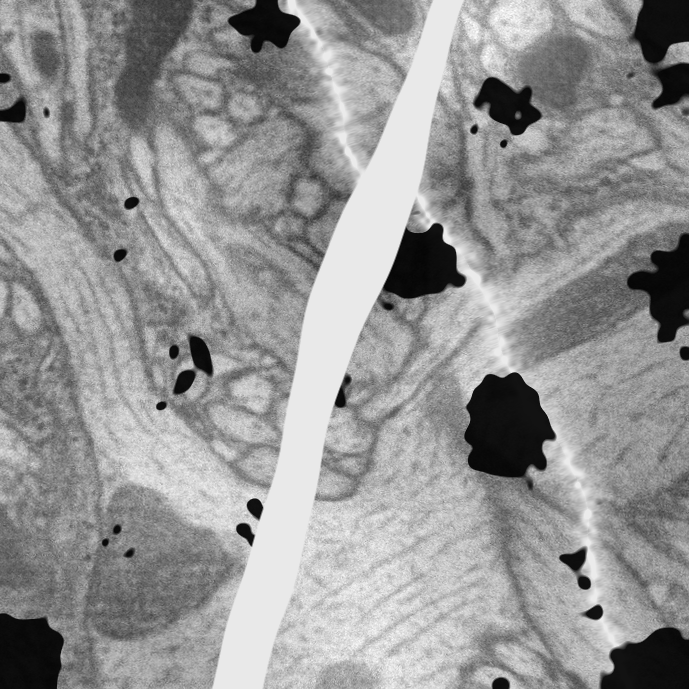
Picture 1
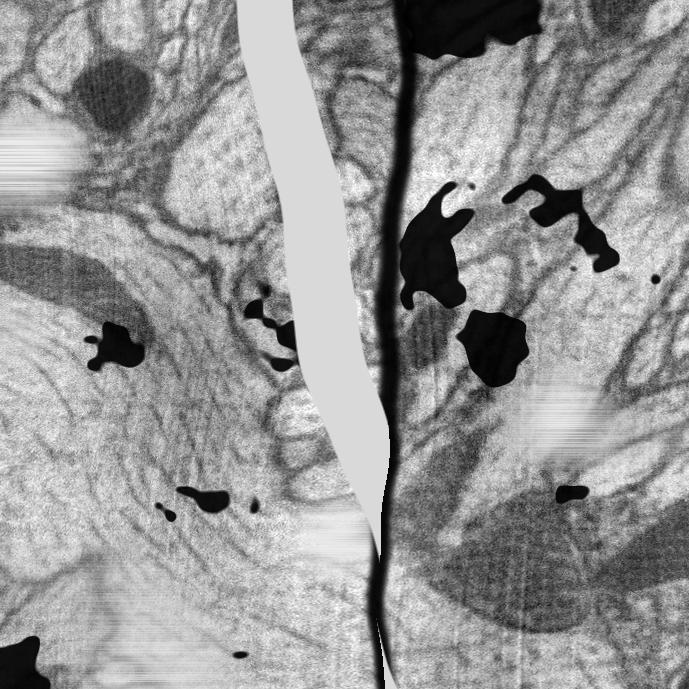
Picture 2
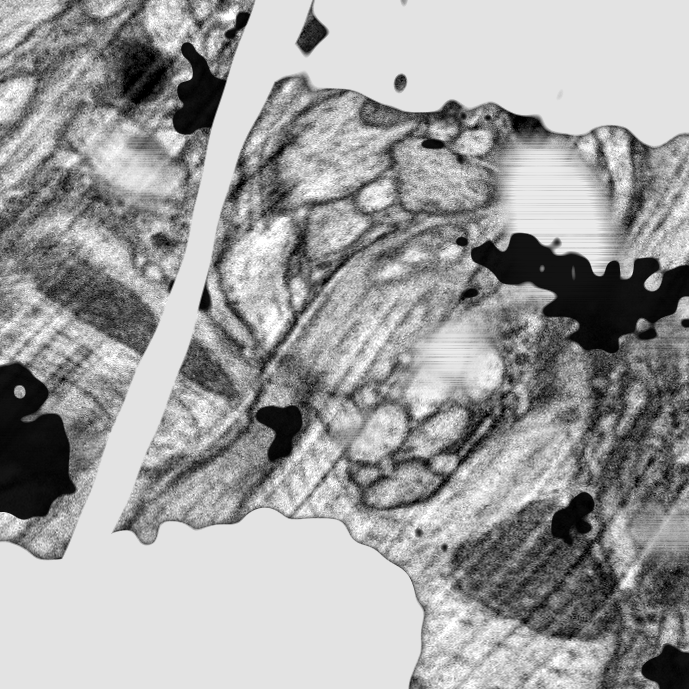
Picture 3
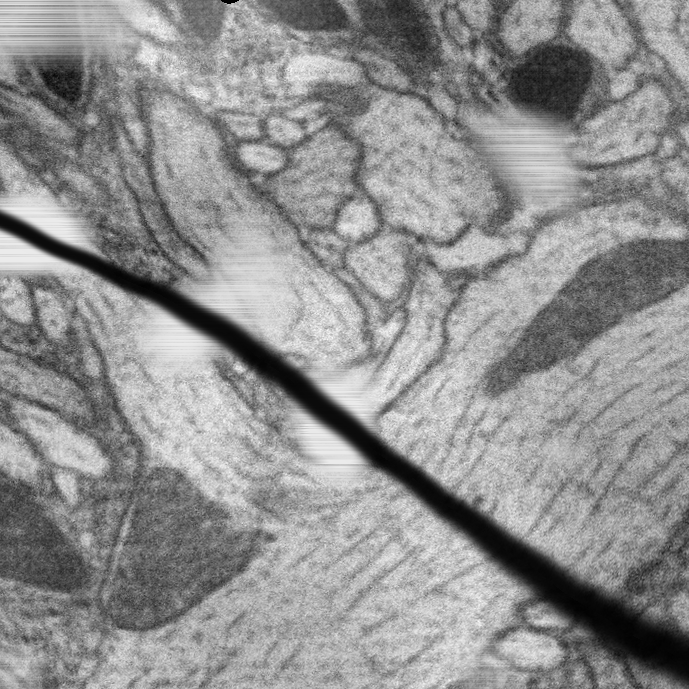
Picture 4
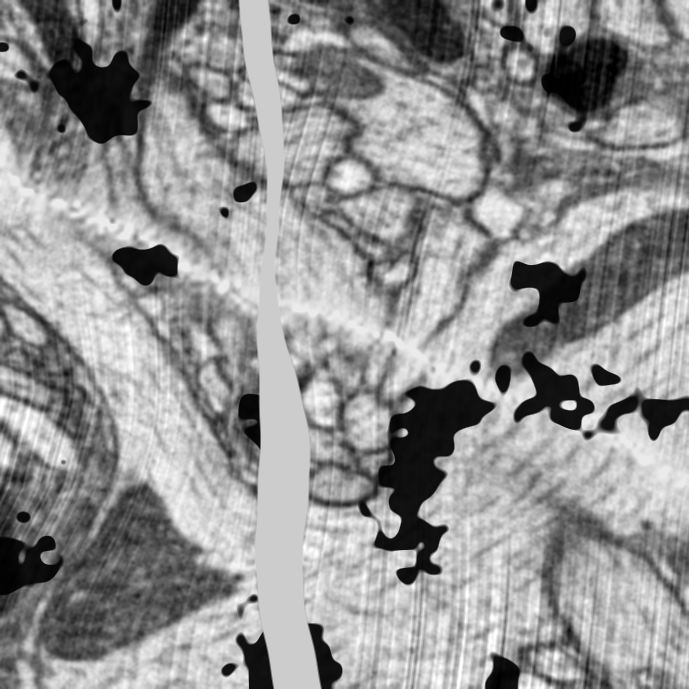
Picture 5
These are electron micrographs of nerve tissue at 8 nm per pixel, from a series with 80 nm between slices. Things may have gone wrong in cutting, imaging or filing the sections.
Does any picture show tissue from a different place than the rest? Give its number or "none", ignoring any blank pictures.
none

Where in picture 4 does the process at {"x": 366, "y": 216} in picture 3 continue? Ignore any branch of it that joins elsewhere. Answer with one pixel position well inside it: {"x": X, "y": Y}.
{"x": 380, "y": 263}

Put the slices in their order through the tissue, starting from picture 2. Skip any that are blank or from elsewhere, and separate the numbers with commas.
2, 4, 5, 1, 3

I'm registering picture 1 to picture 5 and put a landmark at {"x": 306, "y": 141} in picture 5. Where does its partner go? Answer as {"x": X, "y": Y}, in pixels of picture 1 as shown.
{"x": 278, "y": 159}

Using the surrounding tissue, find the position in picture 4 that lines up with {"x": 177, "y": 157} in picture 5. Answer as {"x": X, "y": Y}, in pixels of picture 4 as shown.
{"x": 198, "y": 194}

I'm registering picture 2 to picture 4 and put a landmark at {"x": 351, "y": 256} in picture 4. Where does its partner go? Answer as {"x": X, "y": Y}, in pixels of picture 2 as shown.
{"x": 369, "y": 214}

